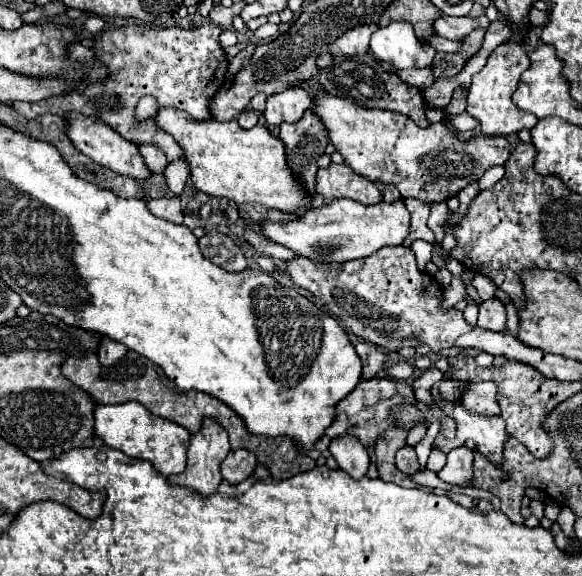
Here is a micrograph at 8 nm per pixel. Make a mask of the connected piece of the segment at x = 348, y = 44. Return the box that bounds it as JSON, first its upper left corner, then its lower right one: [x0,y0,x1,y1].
[329,26,377,56]

